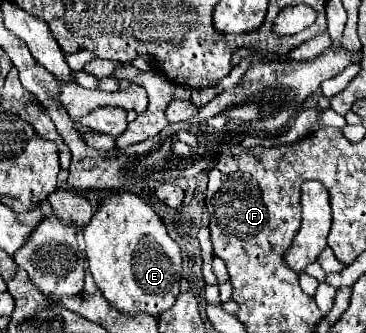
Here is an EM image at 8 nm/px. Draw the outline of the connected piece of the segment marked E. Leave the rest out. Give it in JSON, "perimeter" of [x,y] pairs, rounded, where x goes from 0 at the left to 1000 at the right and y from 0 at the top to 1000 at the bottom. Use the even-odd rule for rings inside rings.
{"perimeter":[[[355,574],[279,598],[230,688],[240,808],[301,916],[339,940],[410,940],[432,952],[481,904],[492,874],[492,742],[464,718],[432,640]]]}

